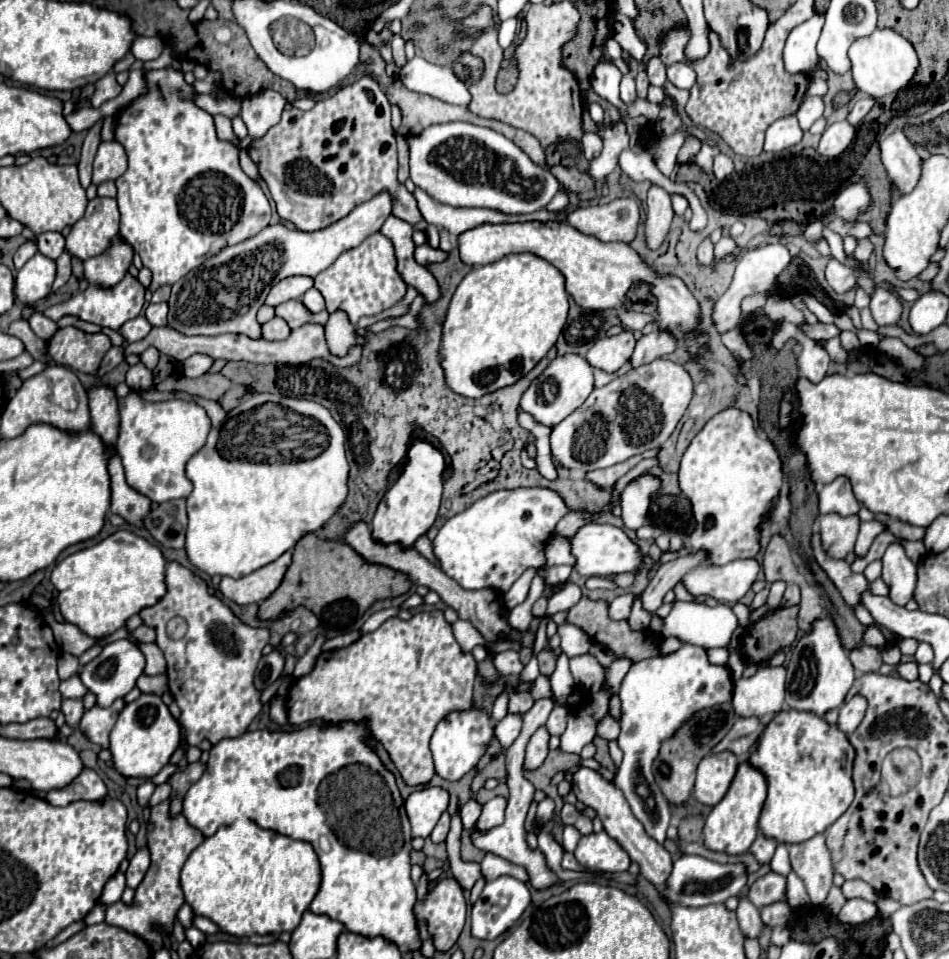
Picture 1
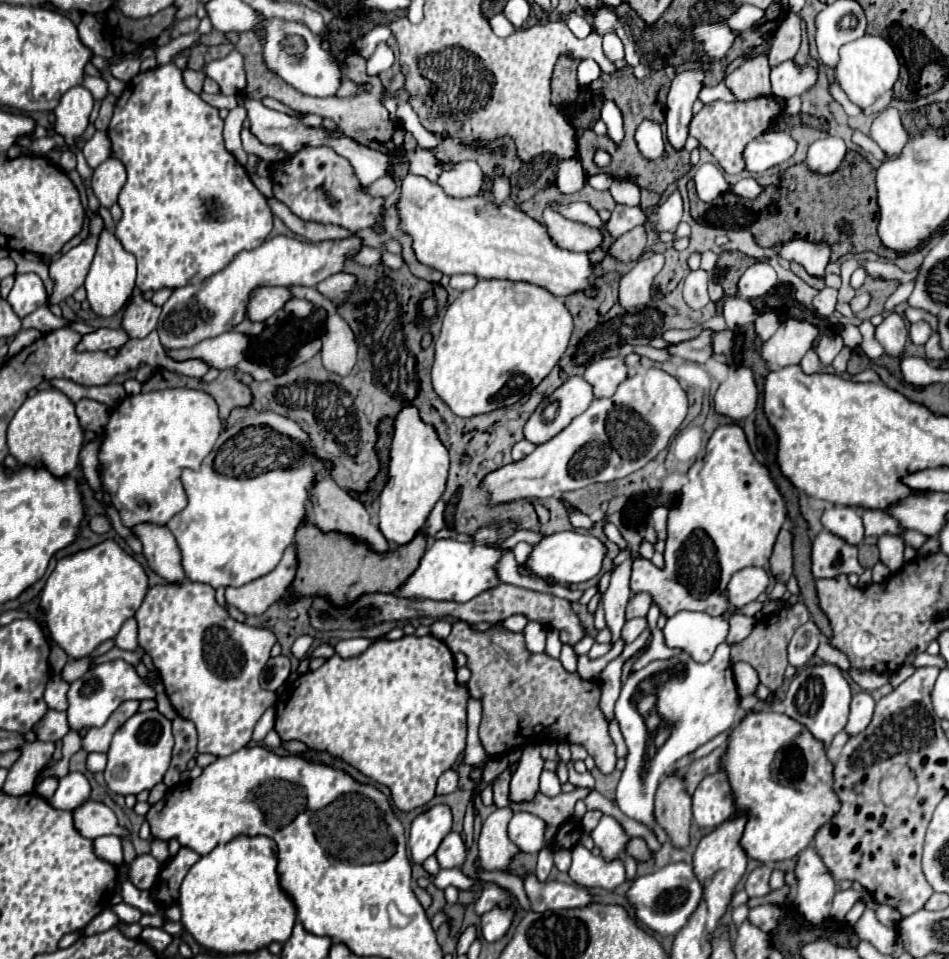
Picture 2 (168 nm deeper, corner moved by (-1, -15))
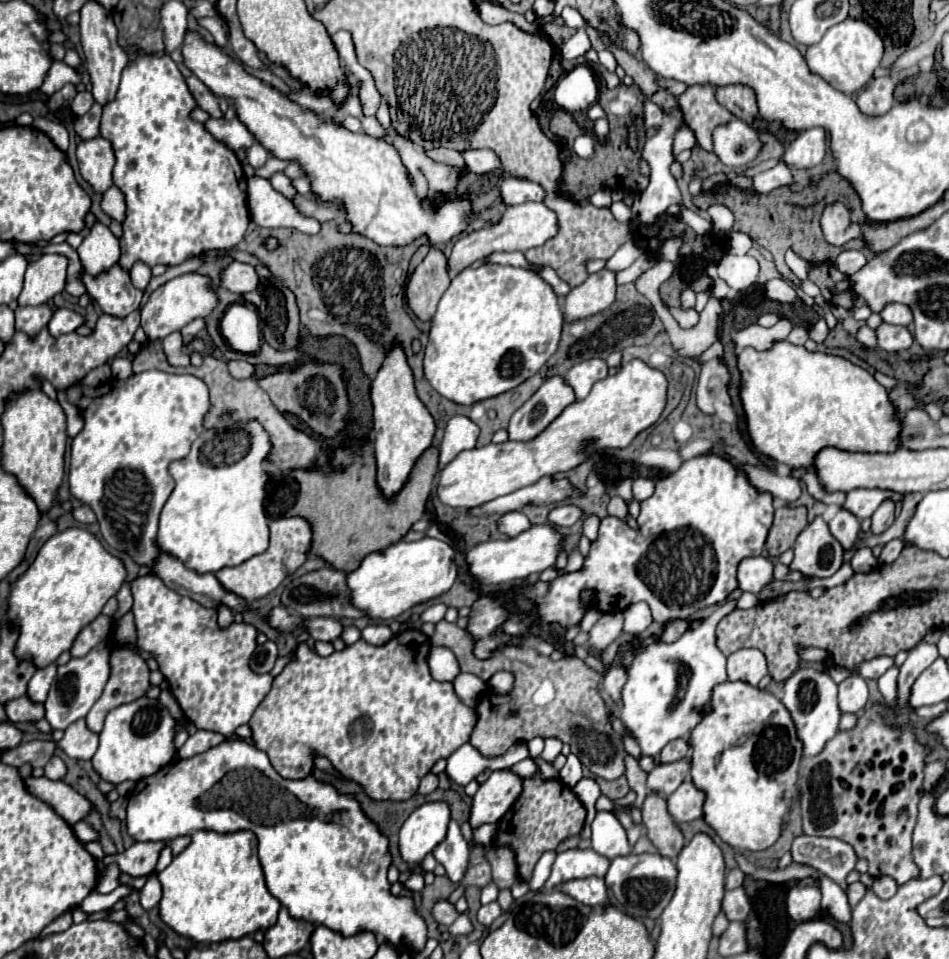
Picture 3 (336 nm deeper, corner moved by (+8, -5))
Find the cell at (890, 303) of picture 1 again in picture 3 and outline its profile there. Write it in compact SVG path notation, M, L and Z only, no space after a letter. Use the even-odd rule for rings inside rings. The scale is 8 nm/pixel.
M881 322L875 334L877 334L877 346L885 352L901 352L913 344L913 336L905 326L893 326Z

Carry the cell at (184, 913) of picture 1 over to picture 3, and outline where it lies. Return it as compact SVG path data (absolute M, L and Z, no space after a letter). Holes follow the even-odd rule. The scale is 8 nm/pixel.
M155 874L147 880L147 884L141 888L139 892L139 898L141 898L141 906L145 910L151 910L151 908L157 908L159 902L161 902L161 884L159 880L155 878Z

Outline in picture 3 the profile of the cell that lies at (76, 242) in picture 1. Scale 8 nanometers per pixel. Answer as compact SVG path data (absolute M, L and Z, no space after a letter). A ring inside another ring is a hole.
M43 254L29 264L19 306L39 306L63 292L69 258L63 254Z

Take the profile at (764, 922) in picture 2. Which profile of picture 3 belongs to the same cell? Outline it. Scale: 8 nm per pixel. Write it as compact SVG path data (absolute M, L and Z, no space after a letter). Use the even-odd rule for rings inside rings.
M737 888L737 890L727 890L725 892L725 898L723 898L723 912L727 914L729 920L739 920L743 922L749 912L751 912L751 902L745 894L743 888Z

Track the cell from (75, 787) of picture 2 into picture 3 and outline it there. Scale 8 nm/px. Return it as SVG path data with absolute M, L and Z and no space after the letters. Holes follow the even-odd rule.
M53 756L53 758L47 762L47 766L45 766L45 776L47 776L49 780L63 780L65 774L67 774L65 762L63 762L61 758Z

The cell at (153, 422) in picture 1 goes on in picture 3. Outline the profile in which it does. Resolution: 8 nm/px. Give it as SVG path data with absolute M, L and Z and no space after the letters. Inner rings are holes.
M147 370L133 374L127 380L113 378L99 388L71 386L67 390L67 398L81 410L85 420L83 430L73 438L71 446L71 494L95 510L101 534L111 548L127 552L137 564L151 566L153 558L157 556L155 536L159 512L175 486L175 480L169 474L167 466L173 460L185 458L195 438L205 430L203 420L211 408L207 384L191 374Z

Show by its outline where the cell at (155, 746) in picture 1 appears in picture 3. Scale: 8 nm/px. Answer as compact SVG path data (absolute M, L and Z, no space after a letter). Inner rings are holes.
M143 696L135 702L121 704L105 718L105 726L99 734L99 748L91 758L93 768L103 780L113 784L153 776L157 770L161 770L161 766L167 766L173 760L173 736L175 720L157 700L149 700Z

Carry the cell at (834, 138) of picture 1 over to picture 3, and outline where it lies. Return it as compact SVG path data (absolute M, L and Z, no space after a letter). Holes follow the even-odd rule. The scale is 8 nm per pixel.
M809 128L797 134L797 138L789 144L783 160L795 168L811 168L817 166L827 150L827 136L823 128Z

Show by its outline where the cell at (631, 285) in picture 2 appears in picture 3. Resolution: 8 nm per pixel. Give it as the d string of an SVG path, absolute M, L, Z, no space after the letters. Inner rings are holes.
M601 270L591 274L581 286L573 288L563 302L565 320L587 318L609 308L615 302L617 294L617 272L615 270Z

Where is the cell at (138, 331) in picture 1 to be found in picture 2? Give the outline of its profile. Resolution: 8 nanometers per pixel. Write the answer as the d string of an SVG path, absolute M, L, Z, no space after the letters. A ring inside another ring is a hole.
M98 328L88 332L76 344L78 350L116 350L128 342L128 334L122 328Z

